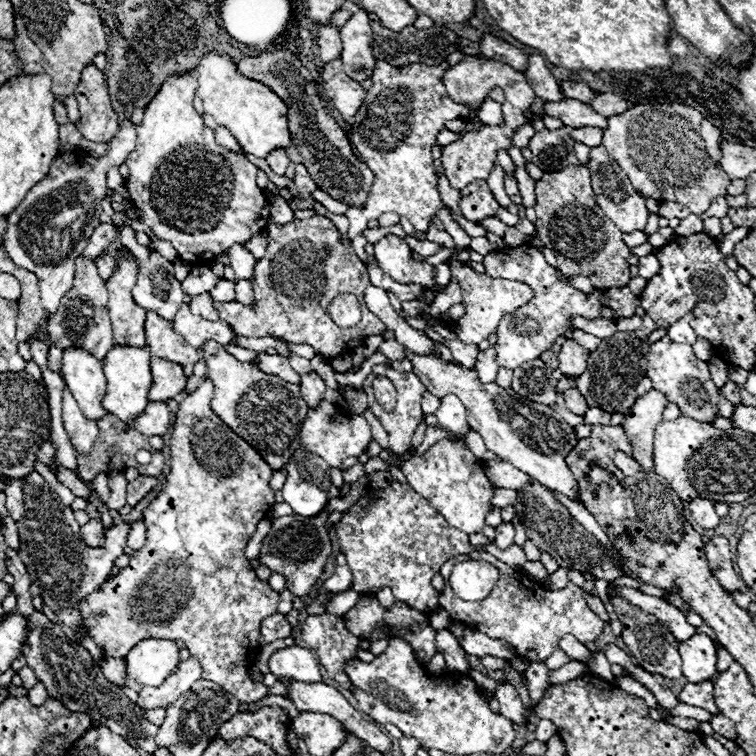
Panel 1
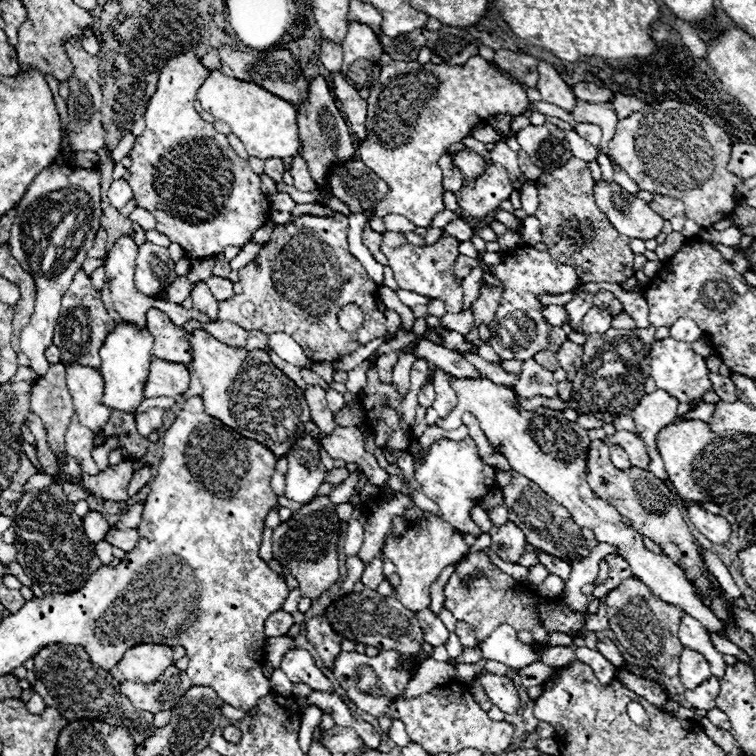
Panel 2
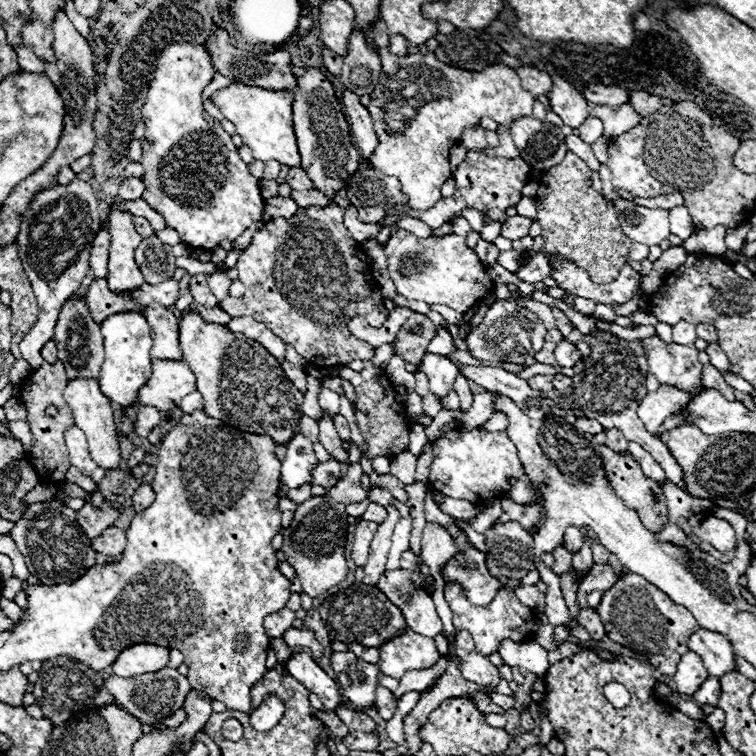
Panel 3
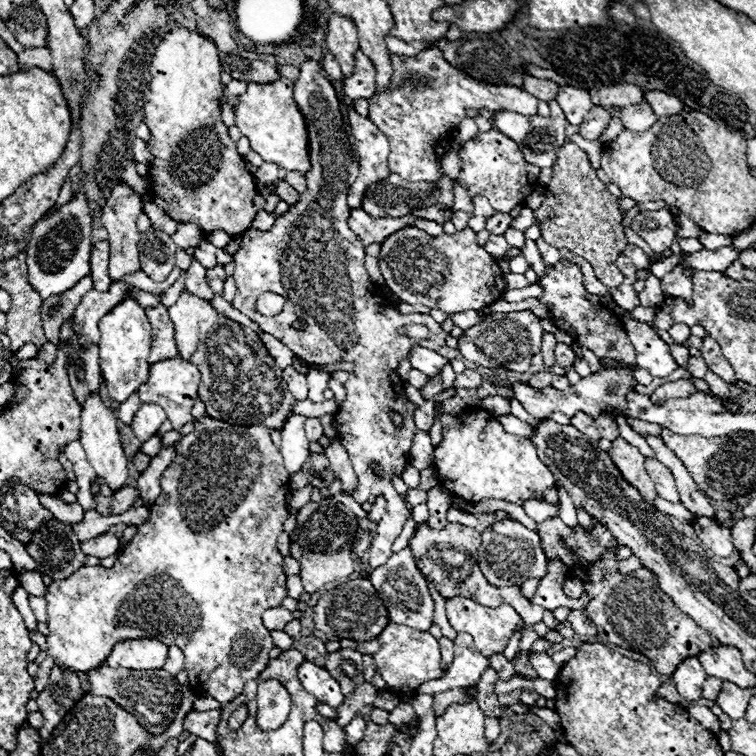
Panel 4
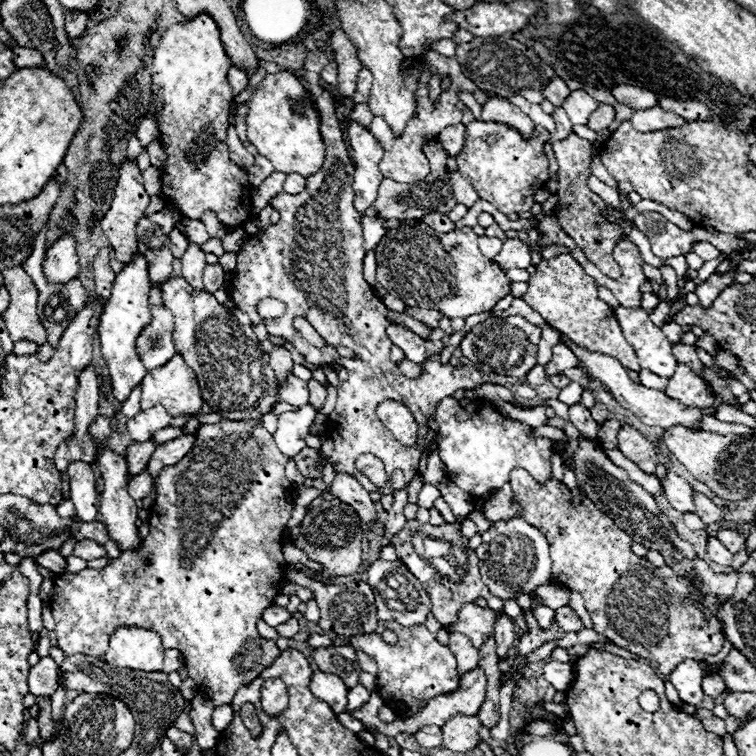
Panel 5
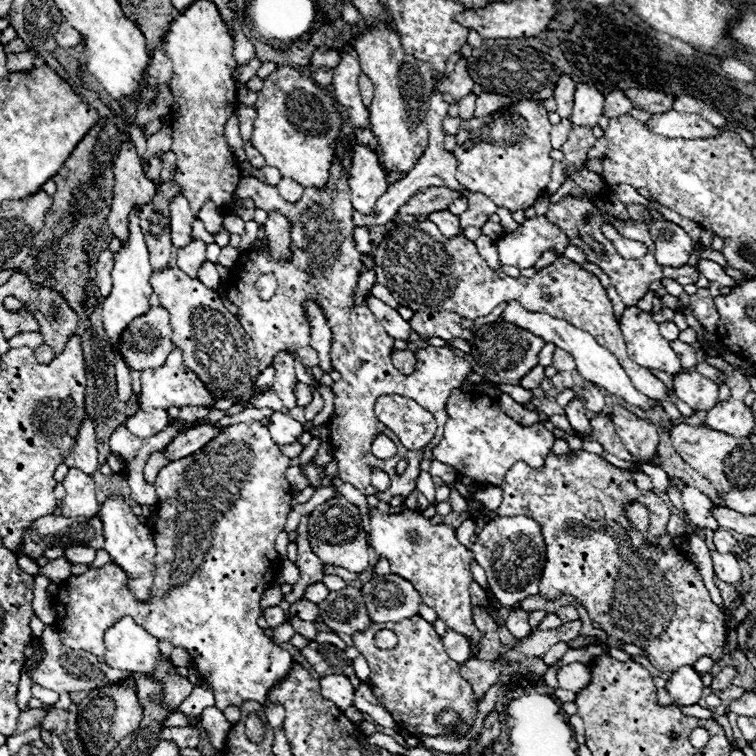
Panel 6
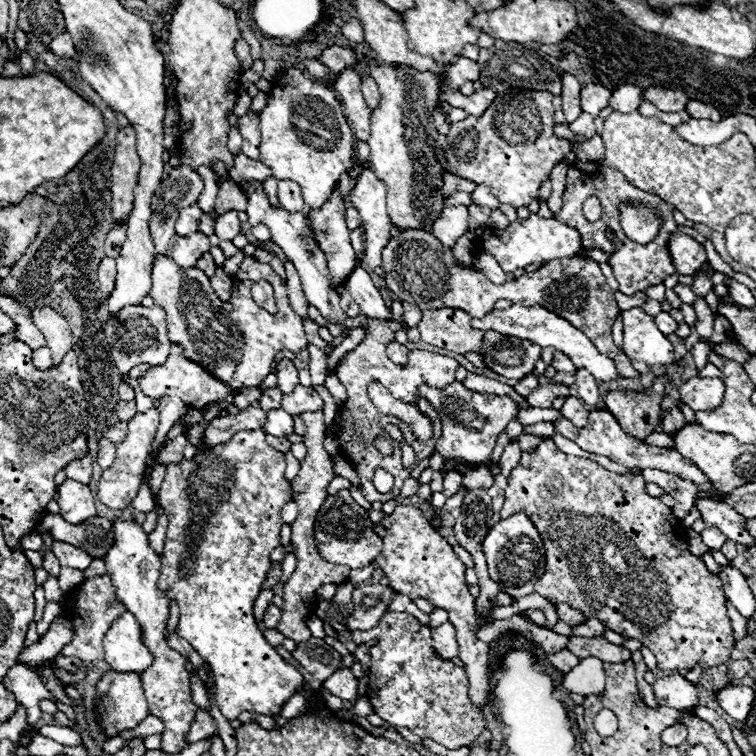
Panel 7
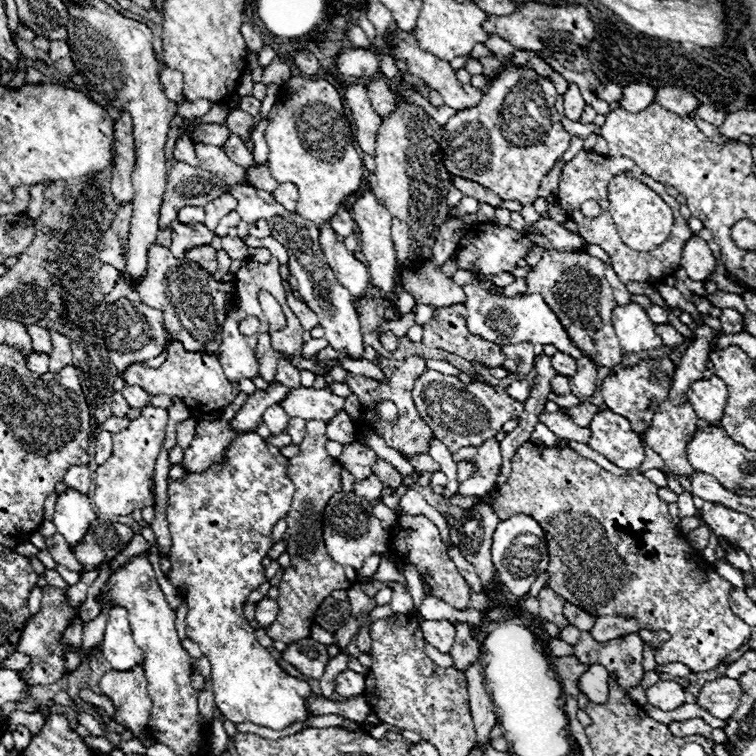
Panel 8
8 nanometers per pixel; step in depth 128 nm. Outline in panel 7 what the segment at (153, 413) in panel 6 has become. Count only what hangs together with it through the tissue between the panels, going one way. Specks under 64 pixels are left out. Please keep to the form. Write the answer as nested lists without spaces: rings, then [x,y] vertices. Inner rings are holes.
[[[150,408],[146,412],[138,412],[130,422],[128,422],[128,434],[126,434],[126,440],[122,444],[118,444],[118,454],[116,454],[116,460],[110,468],[106,468],[102,472],[102,478],[98,482],[98,498],[114,508],[114,510],[122,510],[126,508],[134,496],[138,494],[138,488],[140,488],[140,480],[142,480],[142,472],[144,472],[144,464],[146,464],[146,458],[148,458],[148,450],[150,450],[150,442],[154,440],[154,434],[156,434],[156,428],[158,428],[158,410],[156,408]]]

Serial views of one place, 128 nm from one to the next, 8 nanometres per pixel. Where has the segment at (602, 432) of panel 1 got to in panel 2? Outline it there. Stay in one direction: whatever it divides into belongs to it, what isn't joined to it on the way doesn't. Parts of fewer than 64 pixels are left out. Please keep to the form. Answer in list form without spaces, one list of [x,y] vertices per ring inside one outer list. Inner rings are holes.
[[[620,430],[620,432],[614,432],[612,436],[606,436],[604,442],[624,448],[626,454],[628,454],[628,458],[630,458],[630,462],[632,462],[636,468],[642,468],[642,470],[648,468],[650,458],[648,458],[648,454],[646,454],[646,450],[644,450],[642,440],[640,440],[636,434],[628,432],[628,430]]]

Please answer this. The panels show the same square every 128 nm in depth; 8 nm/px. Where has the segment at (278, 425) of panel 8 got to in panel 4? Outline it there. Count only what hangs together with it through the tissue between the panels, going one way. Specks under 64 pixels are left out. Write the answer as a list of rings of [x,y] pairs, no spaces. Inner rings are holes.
[[[308,368],[306,378],[308,378],[308,388],[310,388],[308,398],[310,398],[312,402],[322,402],[322,400],[324,400],[322,392],[324,392],[328,380],[330,380],[330,374],[328,374],[328,372],[320,372],[320,370],[316,370],[316,368]],[[288,416],[284,428],[282,428],[282,446],[280,454],[284,458],[284,468],[288,474],[296,474],[302,470],[310,456],[310,442],[304,434],[304,420],[306,416]]]

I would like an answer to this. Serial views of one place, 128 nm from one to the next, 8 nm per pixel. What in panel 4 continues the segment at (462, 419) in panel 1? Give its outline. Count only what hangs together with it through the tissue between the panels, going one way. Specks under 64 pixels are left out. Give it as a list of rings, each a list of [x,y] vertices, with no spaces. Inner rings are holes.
[[[414,346],[412,352],[410,352],[410,364],[412,368],[428,374],[430,378],[438,376],[442,366],[448,364],[448,358],[440,356],[438,352],[434,350],[428,350],[428,348],[422,348],[422,346]]]

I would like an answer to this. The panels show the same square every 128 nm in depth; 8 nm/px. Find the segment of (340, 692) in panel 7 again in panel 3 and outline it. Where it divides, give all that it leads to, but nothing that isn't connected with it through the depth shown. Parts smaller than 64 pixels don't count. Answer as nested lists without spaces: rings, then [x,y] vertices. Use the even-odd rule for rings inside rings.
[[[294,652],[286,664],[288,674],[296,678],[308,692],[314,692],[320,696],[324,712],[332,712],[340,702],[340,688],[338,684],[314,662],[314,658],[306,652]]]

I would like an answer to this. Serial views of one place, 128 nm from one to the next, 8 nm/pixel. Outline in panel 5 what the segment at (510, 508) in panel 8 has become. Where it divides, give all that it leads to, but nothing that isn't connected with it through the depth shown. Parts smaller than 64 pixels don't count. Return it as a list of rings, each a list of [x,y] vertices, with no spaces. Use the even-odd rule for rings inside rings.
[[[516,468],[510,474],[510,486],[522,506],[522,518],[528,520],[528,524],[540,528],[550,544],[552,580],[566,588],[574,588],[582,594],[594,630],[600,636],[612,640],[618,648],[624,648],[632,654],[646,658],[652,664],[652,668],[658,668],[660,674],[670,674],[680,662],[688,658],[704,660],[722,650],[724,636],[720,624],[716,620],[706,620],[698,606],[686,600],[686,594],[692,592],[690,584],[684,578],[676,576],[672,568],[654,568],[646,558],[632,554],[632,538],[626,532],[620,532],[614,526],[614,522],[602,510],[598,510],[586,496],[580,506],[574,506],[570,500],[570,492],[564,484],[560,484],[554,478],[540,484],[526,470],[520,468]]]

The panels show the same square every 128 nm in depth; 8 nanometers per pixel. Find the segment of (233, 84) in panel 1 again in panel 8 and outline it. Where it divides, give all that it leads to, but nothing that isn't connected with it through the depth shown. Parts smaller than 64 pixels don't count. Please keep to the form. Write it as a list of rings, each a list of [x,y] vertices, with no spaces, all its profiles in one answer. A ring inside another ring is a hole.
[[[294,74],[268,114],[264,138],[270,148],[272,178],[298,186],[296,214],[306,220],[318,226],[328,222],[344,198],[358,190],[364,174],[362,158],[354,146],[354,132],[344,114],[342,98],[328,80],[310,80]]]

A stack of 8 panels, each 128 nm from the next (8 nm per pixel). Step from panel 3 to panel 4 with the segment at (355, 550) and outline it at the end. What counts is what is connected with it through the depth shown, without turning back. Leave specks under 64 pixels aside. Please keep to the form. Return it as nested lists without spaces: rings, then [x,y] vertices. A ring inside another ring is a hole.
[[[376,496],[376,502],[372,504],[372,510],[368,512],[368,520],[370,522],[378,522],[386,512],[386,500],[383,496]]]

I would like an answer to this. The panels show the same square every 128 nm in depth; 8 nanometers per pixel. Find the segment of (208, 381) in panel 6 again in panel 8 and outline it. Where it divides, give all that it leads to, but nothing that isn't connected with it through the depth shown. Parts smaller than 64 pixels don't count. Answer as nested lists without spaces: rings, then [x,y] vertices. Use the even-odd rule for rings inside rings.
[[[154,244],[148,252],[148,272],[136,286],[136,292],[144,304],[162,310],[166,332],[172,340],[182,342],[188,352],[220,354],[222,326],[226,320],[224,302],[234,294],[232,282],[216,282],[212,274],[204,272],[196,262],[176,260],[168,248]]]

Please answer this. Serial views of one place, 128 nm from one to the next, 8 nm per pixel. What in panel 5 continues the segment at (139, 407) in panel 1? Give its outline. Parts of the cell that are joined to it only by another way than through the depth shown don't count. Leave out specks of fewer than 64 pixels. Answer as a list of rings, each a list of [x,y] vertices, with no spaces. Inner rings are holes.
[[[136,256],[132,264],[126,264],[120,274],[116,274],[114,286],[112,286],[112,296],[108,298],[104,312],[100,316],[100,348],[102,348],[102,358],[106,360],[106,366],[110,370],[112,378],[112,394],[116,400],[124,402],[130,392],[144,380],[146,368],[136,354],[136,340],[140,332],[152,322],[150,316],[150,304],[148,304],[148,294],[150,294],[150,276],[148,276],[148,264],[144,264],[144,256]]]

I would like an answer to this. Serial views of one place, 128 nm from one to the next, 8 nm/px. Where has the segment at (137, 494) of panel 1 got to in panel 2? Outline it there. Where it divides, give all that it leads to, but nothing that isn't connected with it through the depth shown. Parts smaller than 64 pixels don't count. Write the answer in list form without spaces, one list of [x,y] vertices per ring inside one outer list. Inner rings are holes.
[[[148,466],[136,470],[134,476],[132,476],[132,480],[130,480],[130,484],[128,484],[128,494],[134,496],[138,490],[142,490],[152,480],[152,476],[154,476],[152,474],[152,468],[148,468]]]

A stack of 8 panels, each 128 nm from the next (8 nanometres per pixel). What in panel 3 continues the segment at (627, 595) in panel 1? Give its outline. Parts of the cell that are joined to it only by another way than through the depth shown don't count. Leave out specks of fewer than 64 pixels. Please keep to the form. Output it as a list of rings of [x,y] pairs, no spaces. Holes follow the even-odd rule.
[[[698,628],[698,632],[688,638],[688,648],[704,660],[704,666],[714,678],[720,678],[728,670],[734,670],[734,648],[728,640],[724,640],[724,636],[716,632]]]

